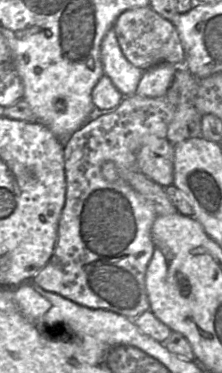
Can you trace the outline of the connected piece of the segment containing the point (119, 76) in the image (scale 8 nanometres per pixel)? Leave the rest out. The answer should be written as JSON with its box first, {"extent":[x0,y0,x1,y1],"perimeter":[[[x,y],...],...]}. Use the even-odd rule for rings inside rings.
{"extent":[101,28,144,97],"perimeter":[[[111,28],[102,40],[101,62],[104,75],[111,79],[124,97],[136,93],[144,71],[131,64],[123,55],[114,28]]]}

